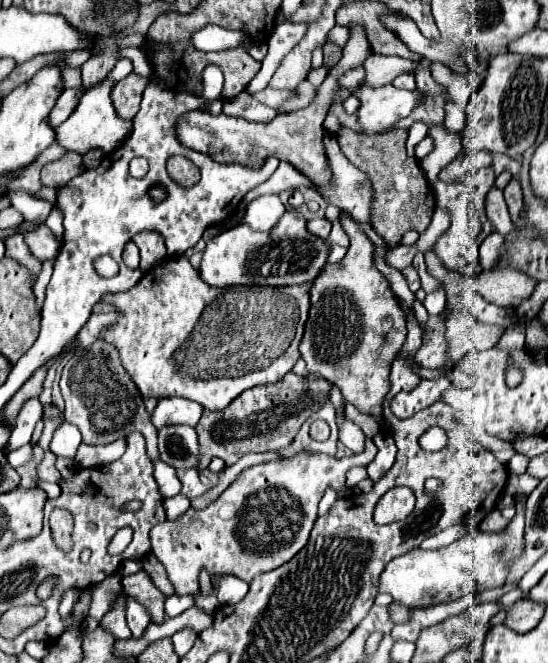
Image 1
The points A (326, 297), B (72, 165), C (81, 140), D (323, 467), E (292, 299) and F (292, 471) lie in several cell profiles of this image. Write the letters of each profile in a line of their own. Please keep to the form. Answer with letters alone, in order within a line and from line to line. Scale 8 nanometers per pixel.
A
B
C
D F
E

